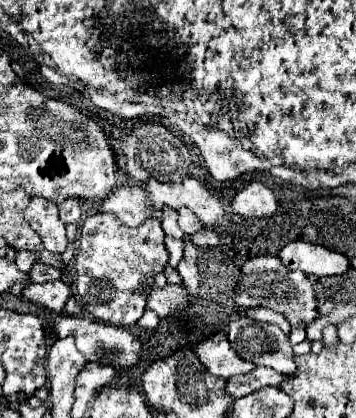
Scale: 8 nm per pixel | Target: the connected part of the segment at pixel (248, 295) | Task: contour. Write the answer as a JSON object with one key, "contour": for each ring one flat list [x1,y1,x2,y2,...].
{"contour":[[256,256,242,266,242,278,236,288,236,304,240,308,266,306,278,314,284,314,290,326,308,326,318,318,318,302,314,288,304,272,290,272,276,260,276,256]]}

